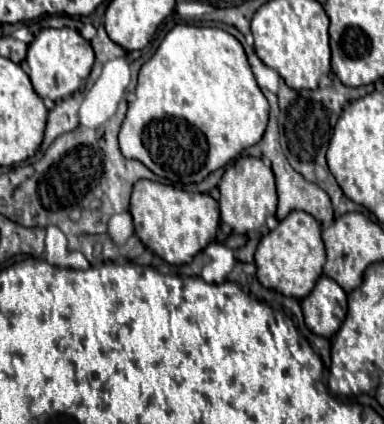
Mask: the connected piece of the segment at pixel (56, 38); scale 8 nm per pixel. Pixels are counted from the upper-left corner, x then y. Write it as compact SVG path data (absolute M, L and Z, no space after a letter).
M42 29L30 43L26 63L30 67L30 81L42 99L56 101L80 89L82 81L90 75L94 65L92 45L74 29Z

